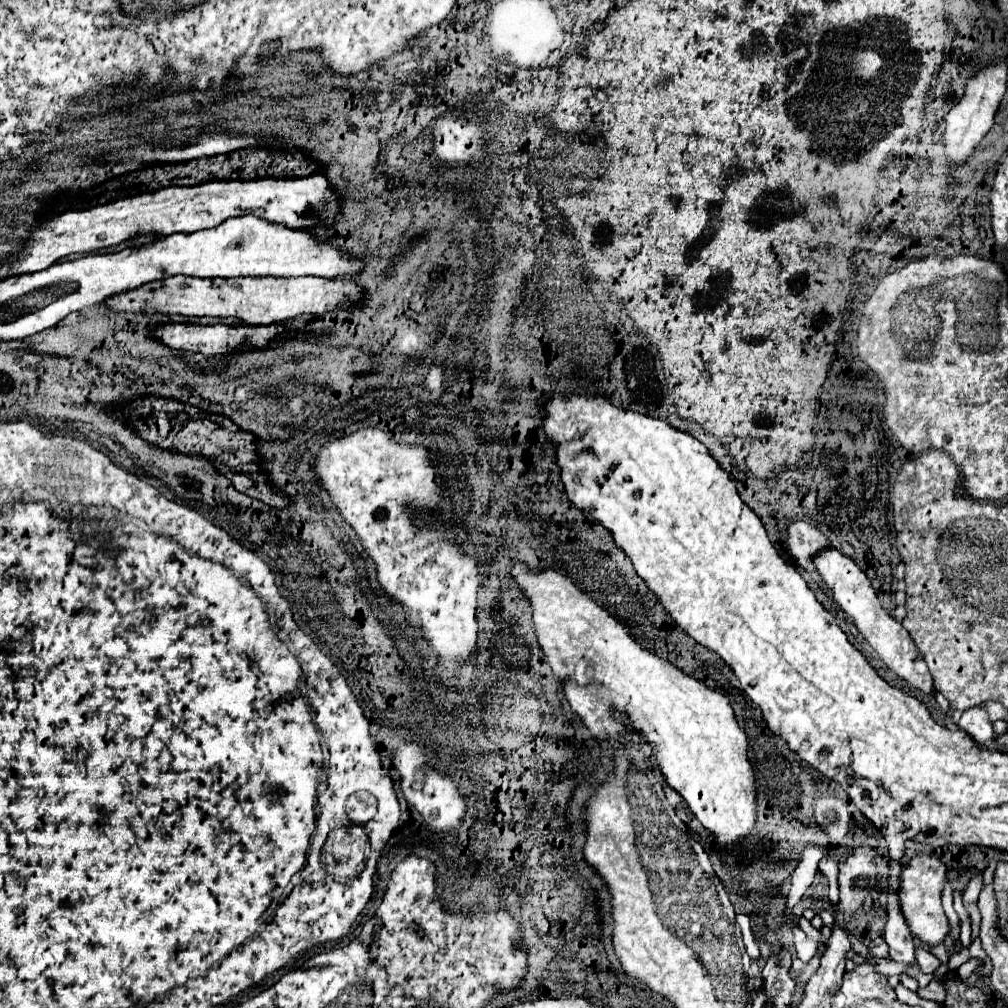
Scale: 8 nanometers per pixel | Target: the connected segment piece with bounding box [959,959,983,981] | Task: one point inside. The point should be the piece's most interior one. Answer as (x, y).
(969, 967)

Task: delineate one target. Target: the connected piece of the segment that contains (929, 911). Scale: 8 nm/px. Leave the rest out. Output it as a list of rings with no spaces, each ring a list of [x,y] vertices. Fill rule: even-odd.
[[[915,855],[913,859],[909,859],[907,865],[903,865],[903,873],[901,873],[899,901],[901,901],[903,917],[905,917],[911,933],[929,945],[943,943],[943,939],[949,931],[949,921],[941,907],[941,891],[943,891],[945,871],[947,871],[945,865],[935,855]]]

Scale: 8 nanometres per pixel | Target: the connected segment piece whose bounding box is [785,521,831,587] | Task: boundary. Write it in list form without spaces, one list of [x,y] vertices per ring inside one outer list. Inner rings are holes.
[[[791,521],[787,525],[787,543],[785,545],[787,545],[787,551],[791,553],[791,557],[797,561],[797,565],[801,565],[811,575],[811,579],[819,587],[823,587],[823,581],[819,579],[819,575],[811,563],[811,557],[819,549],[831,545],[827,541],[827,537],[813,525],[809,525],[807,521]]]

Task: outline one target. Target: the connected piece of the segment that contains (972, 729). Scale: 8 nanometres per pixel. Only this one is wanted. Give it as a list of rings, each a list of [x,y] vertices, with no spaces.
[[[971,707],[971,709],[963,711],[961,719],[957,721],[957,727],[963,729],[965,733],[969,733],[977,745],[983,745],[985,741],[989,741],[993,737],[991,721],[981,707]]]

